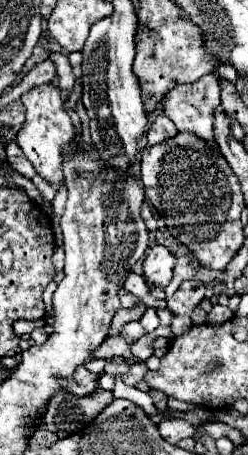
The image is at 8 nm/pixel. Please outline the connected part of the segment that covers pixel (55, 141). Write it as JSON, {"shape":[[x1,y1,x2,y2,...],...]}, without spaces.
{"shape":[[53,83,31,87,21,95,21,101,27,107,27,119,17,133,17,145,23,149,27,159,31,159,41,177,49,179,53,185,63,185,63,147,75,137,75,127,63,111,59,87]]}

